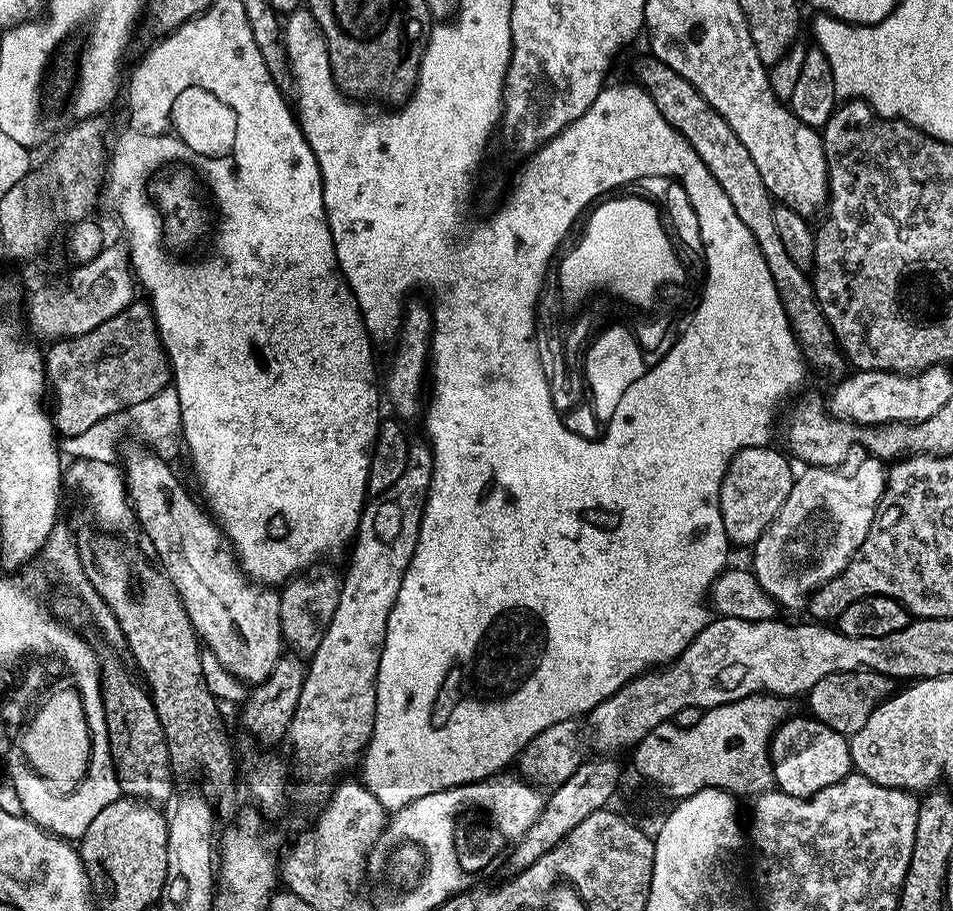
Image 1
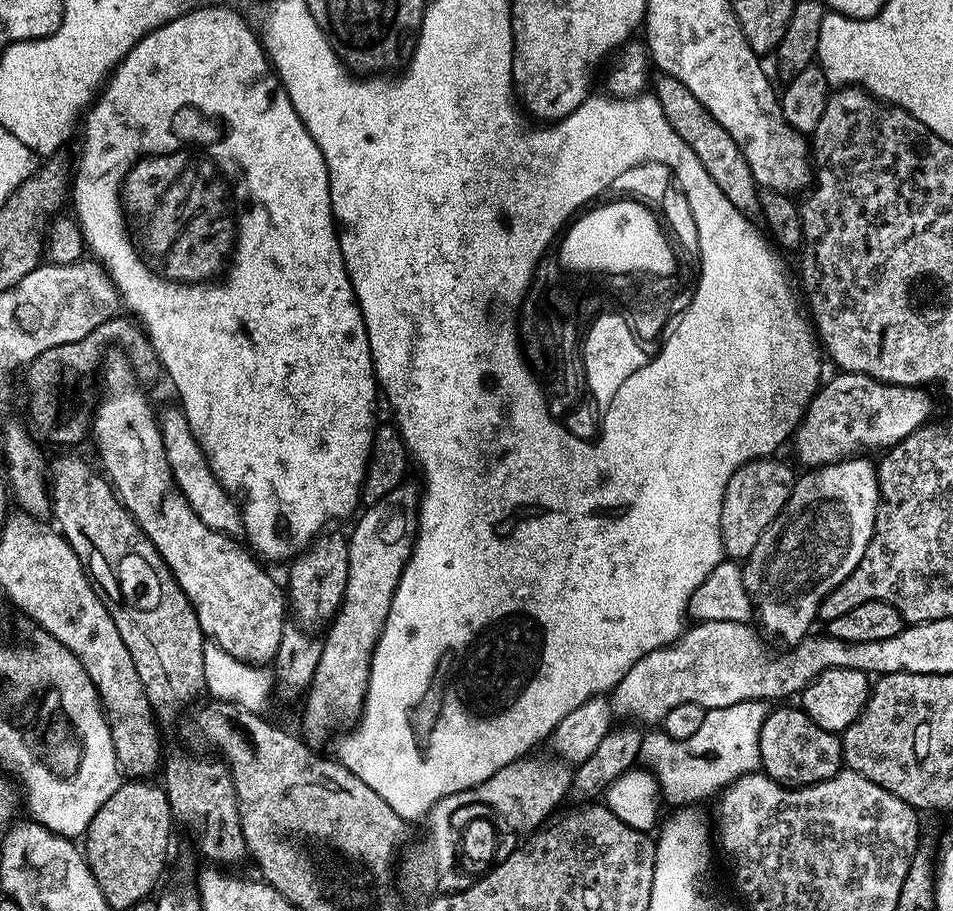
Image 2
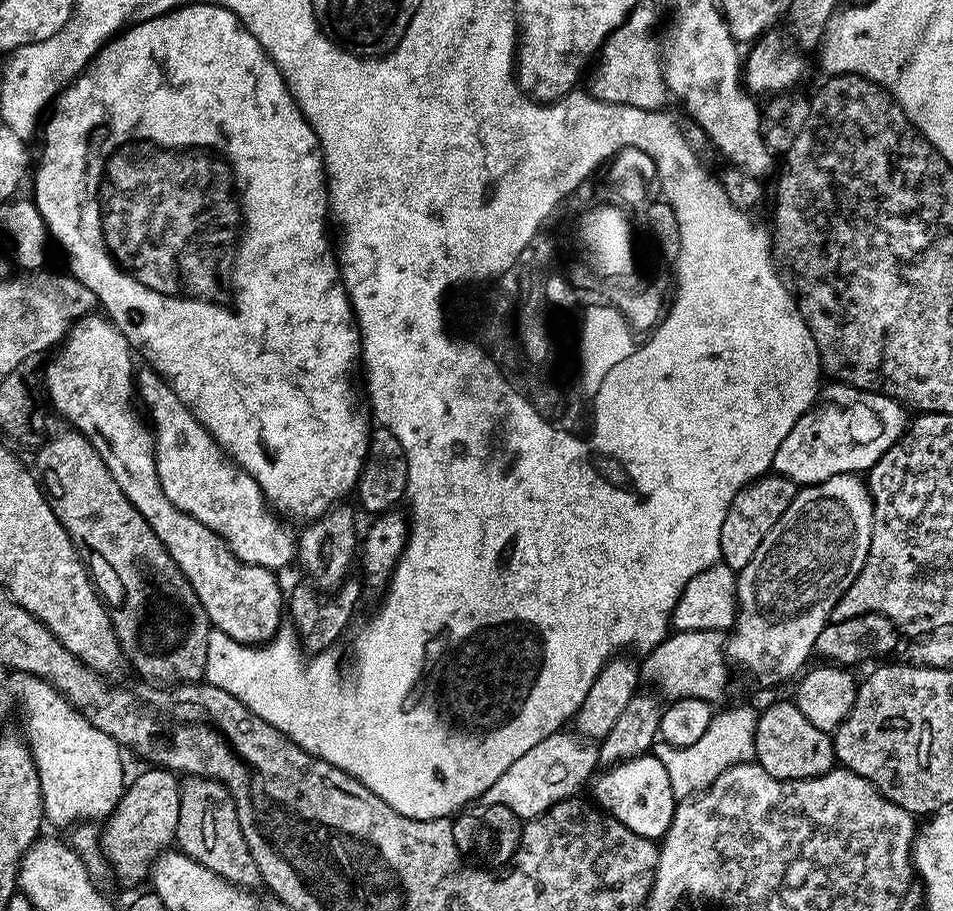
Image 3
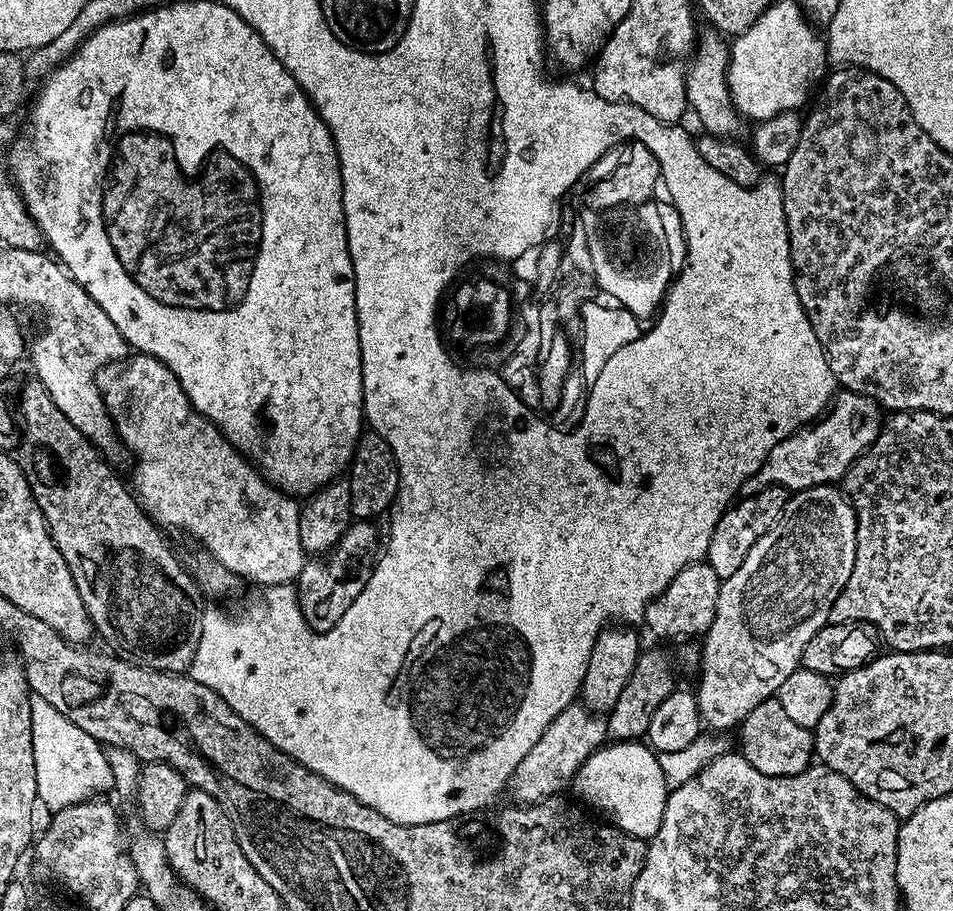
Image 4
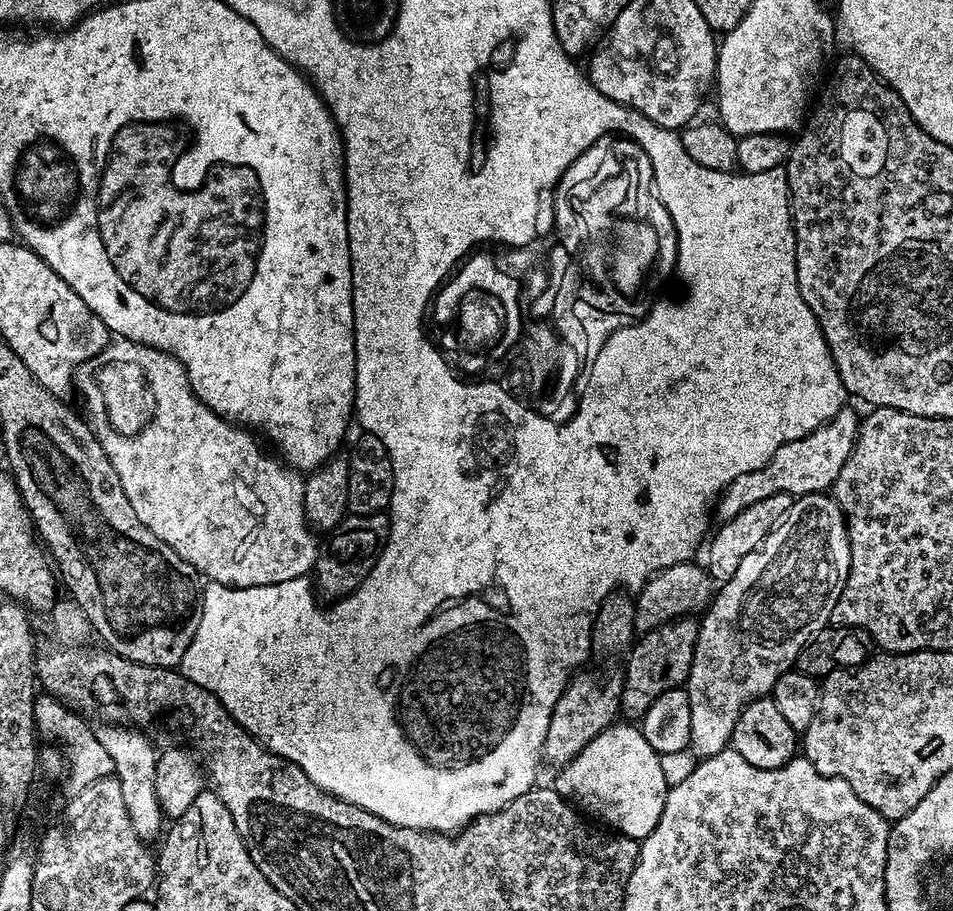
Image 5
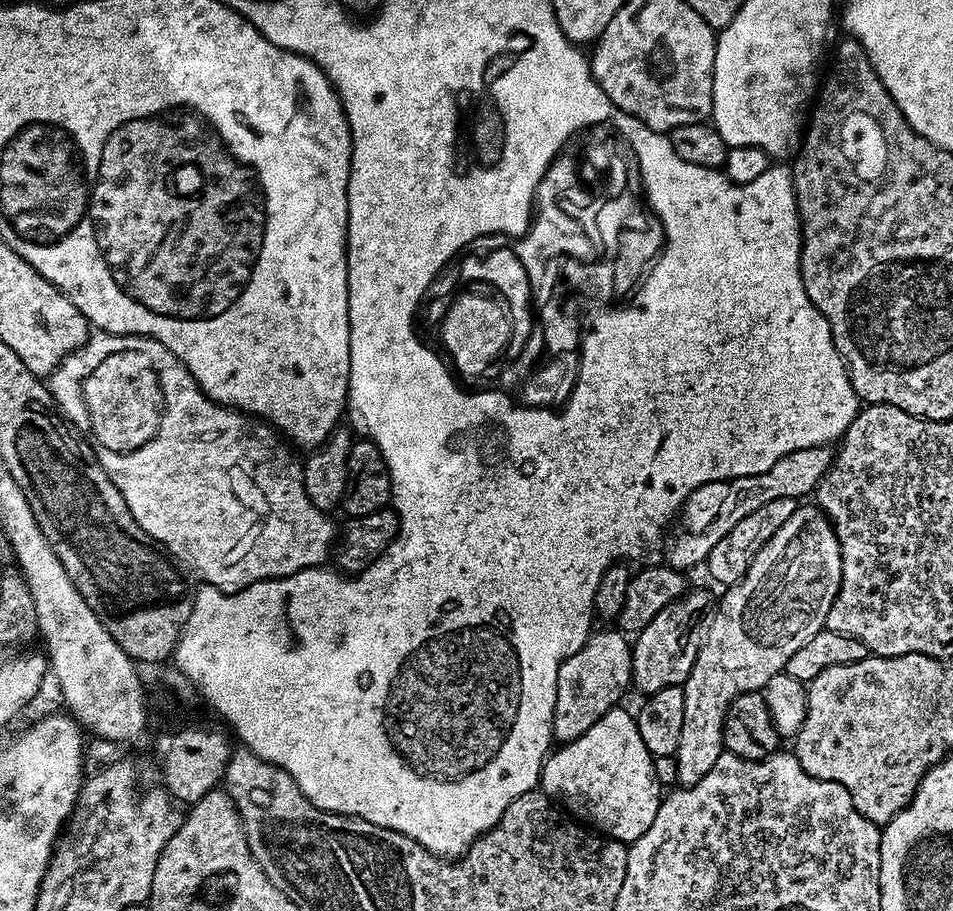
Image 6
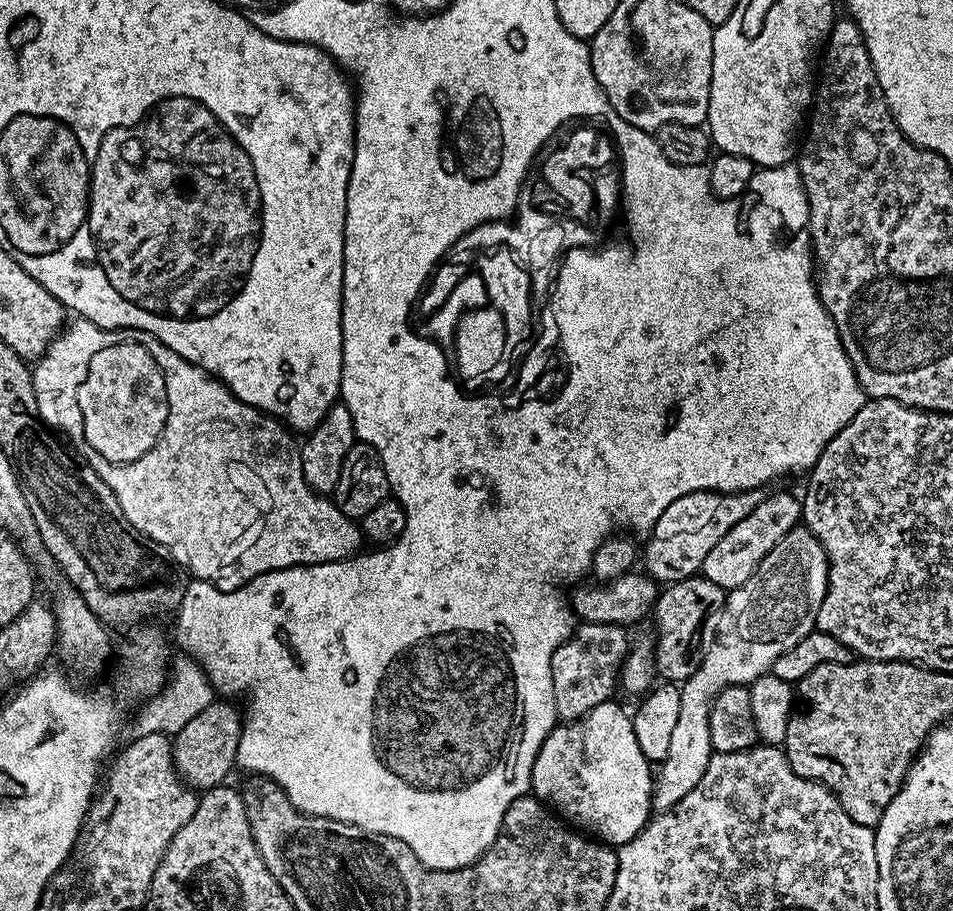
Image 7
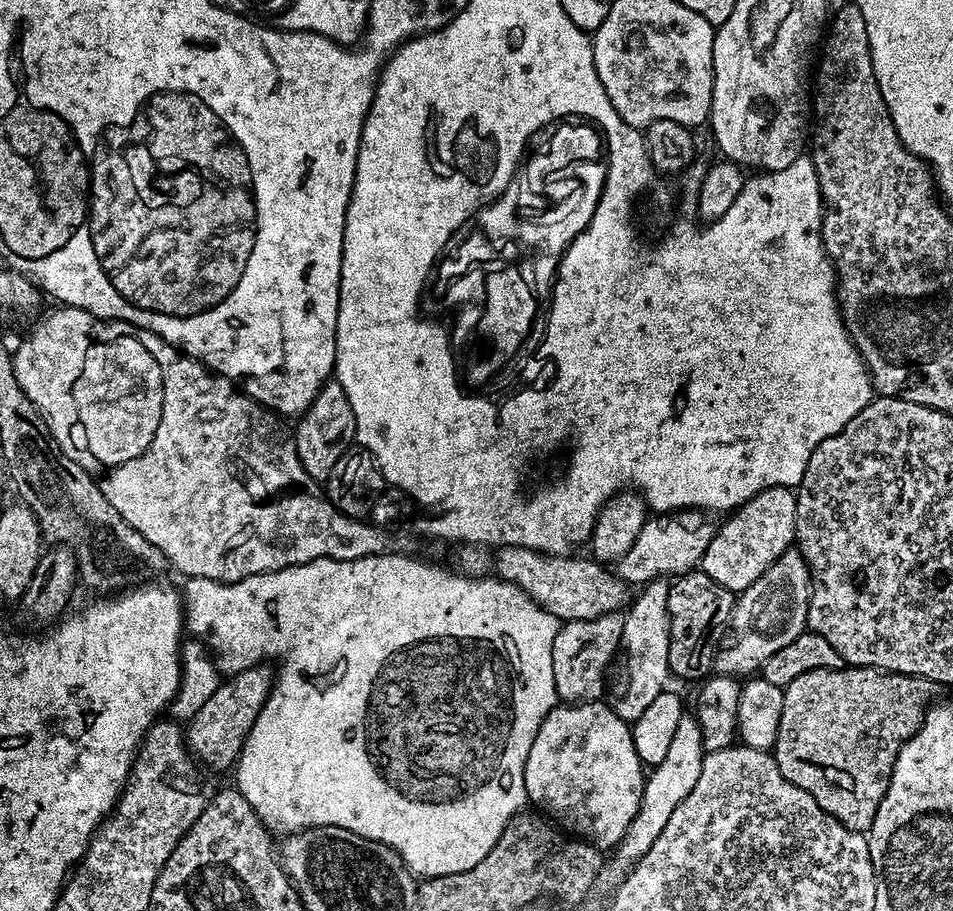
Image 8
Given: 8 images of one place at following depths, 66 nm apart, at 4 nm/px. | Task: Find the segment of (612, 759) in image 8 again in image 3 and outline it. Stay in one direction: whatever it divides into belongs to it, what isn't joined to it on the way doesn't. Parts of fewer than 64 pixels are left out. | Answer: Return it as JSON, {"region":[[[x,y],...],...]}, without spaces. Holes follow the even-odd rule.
{"region":[[[636,756],[632,760],[621,760],[618,764],[605,767],[603,771],[594,780],[595,803],[615,820],[622,822],[622,826],[634,830],[634,834],[642,834],[654,841],[664,837],[678,803],[678,797],[670,786],[670,777],[666,774],[666,766],[655,758]]]}

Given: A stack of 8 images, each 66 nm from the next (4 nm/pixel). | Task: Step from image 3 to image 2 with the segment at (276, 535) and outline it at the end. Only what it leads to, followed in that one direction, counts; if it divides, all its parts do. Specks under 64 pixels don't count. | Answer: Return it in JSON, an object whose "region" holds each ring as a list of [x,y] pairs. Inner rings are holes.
{"region":[[[173,406],[164,412],[164,417],[159,417],[160,433],[164,443],[165,457],[168,459],[168,466],[172,471],[172,481],[176,483],[181,496],[186,498],[186,502],[202,518],[206,526],[210,526],[219,532],[236,534],[242,528],[242,508],[236,504],[228,489],[221,486],[216,480],[216,475],[210,470],[208,460],[204,456],[204,451],[200,448],[200,443],[194,438],[190,426],[186,422],[183,411],[179,407]]]}

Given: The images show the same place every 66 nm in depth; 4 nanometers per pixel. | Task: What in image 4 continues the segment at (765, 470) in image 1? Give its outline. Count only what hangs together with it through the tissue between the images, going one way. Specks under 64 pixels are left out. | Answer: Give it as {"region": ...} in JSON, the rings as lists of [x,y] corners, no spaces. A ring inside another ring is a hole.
{"region":[[[772,484],[768,488],[758,490],[753,496],[745,496],[737,499],[723,514],[720,516],[718,526],[714,526],[714,534],[710,538],[710,546],[706,562],[718,574],[718,578],[723,581],[746,562],[746,554],[750,554],[750,546],[762,538],[777,520],[784,514],[784,508],[788,504],[789,491],[780,487],[779,484]]]}

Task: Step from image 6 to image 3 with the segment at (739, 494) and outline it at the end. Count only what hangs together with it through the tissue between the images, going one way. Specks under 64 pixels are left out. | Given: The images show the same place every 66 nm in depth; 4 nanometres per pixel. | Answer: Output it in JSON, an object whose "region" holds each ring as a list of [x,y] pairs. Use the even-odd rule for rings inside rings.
{"region":[[[843,382],[828,383],[821,387],[812,408],[806,410],[806,414],[802,414],[798,422],[794,422],[794,430],[790,430],[786,438],[782,438],[782,446],[778,446],[772,459],[771,471],[777,476],[785,476],[797,486],[826,482],[826,478],[835,476],[867,473],[868,469],[876,465],[878,457],[904,435],[910,423],[910,416],[904,413],[905,405],[895,395],[887,396],[884,390],[856,388]]]}

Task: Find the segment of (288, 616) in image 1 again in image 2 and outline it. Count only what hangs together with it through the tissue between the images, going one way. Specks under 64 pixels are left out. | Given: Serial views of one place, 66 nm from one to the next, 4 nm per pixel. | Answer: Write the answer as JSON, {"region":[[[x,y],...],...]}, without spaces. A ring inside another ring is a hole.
{"region":[[[328,535],[317,536],[299,556],[287,565],[289,568],[286,600],[290,605],[290,616],[309,634],[319,633],[331,625],[332,617],[339,610],[342,598],[346,594],[348,542],[343,535],[341,537]]]}

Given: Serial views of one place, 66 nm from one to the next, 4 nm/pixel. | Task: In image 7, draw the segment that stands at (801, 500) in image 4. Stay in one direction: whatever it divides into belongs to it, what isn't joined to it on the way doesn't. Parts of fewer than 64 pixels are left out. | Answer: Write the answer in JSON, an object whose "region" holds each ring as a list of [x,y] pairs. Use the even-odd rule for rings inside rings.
{"region":[[[797,526],[792,528],[778,542],[778,546],[774,546],[774,550],[770,550],[770,554],[766,554],[766,558],[762,558],[762,562],[758,566],[758,570],[754,570],[754,574],[743,584],[737,588],[731,589],[727,593],[724,609],[722,610],[722,618],[718,618],[718,626],[716,627],[716,637],[712,640],[712,644],[704,649],[704,657],[698,666],[698,670],[694,670],[694,674],[679,685],[681,694],[681,702],[679,703],[678,722],[675,723],[674,730],[671,732],[669,754],[658,768],[658,775],[654,780],[654,791],[652,793],[652,806],[657,813],[667,812],[669,808],[673,808],[678,802],[682,802],[682,798],[686,798],[686,794],[690,794],[690,790],[694,790],[694,786],[698,786],[698,782],[702,778],[702,774],[706,774],[706,766],[713,758],[712,743],[710,742],[710,710],[714,698],[722,690],[726,690],[730,686],[738,686],[739,684],[751,686],[759,678],[771,673],[774,662],[778,662],[778,658],[782,658],[782,654],[786,654],[786,650],[790,650],[790,646],[798,646],[798,642],[802,642],[802,638],[806,638],[806,634],[810,634],[816,628],[816,615],[818,614],[818,606],[822,606],[822,598],[826,598],[826,590],[828,589],[828,556],[824,552],[824,545],[815,534],[808,531],[807,527]]]}

